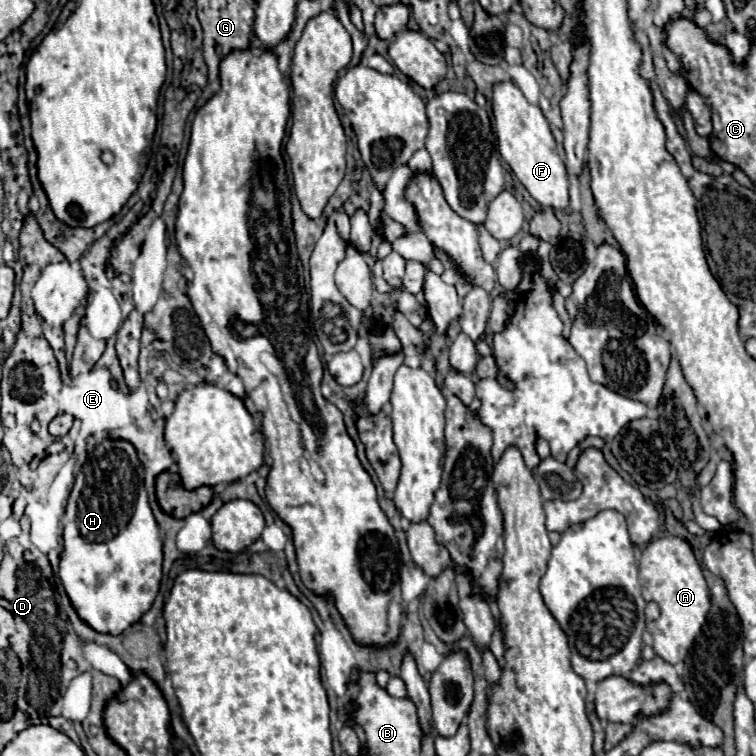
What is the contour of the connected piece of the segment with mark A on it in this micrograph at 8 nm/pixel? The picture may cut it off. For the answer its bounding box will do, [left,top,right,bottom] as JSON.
[640,536,710,664]

